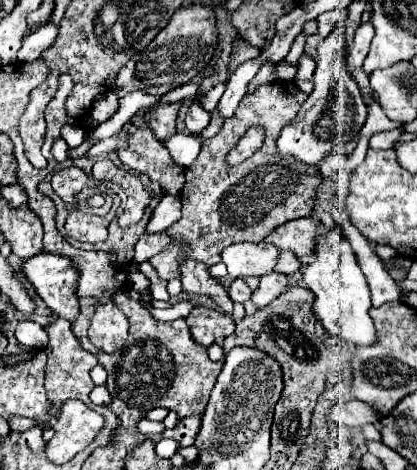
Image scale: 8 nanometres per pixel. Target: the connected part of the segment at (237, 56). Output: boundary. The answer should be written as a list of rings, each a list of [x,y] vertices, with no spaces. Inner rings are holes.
[[[236,40],[234,42],[232,53],[230,56],[230,68],[228,79],[240,64],[247,60],[258,57],[260,53],[261,50],[252,46],[246,40]]]

